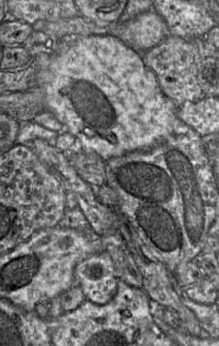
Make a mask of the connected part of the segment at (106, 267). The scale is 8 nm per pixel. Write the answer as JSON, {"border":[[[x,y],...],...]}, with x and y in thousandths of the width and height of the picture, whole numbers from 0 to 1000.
{"border":[[[466,725],[438,731],[352,763],[338,783],[347,827],[361,827],[393,867],[447,882],[502,873],[534,847],[539,803],[525,798],[525,775],[502,737]]]}

